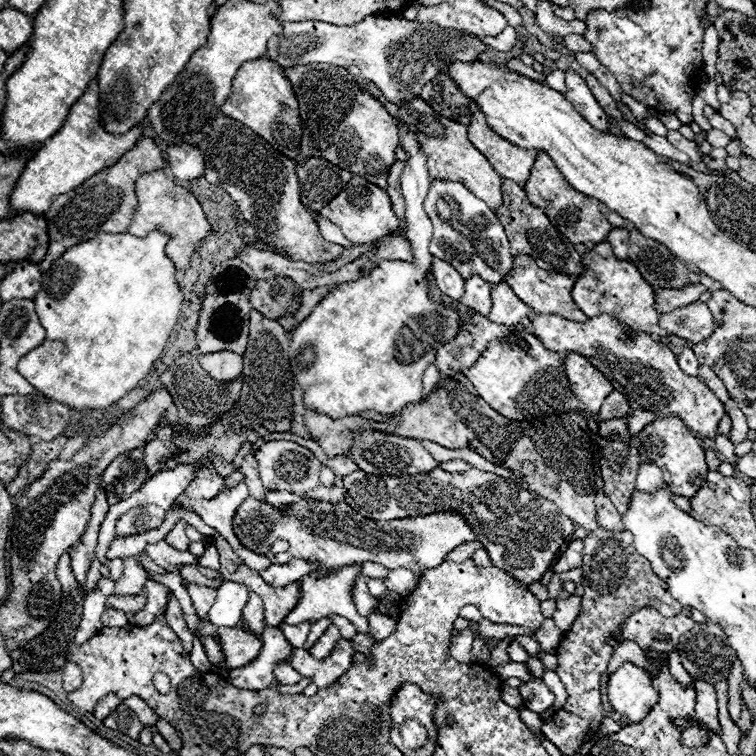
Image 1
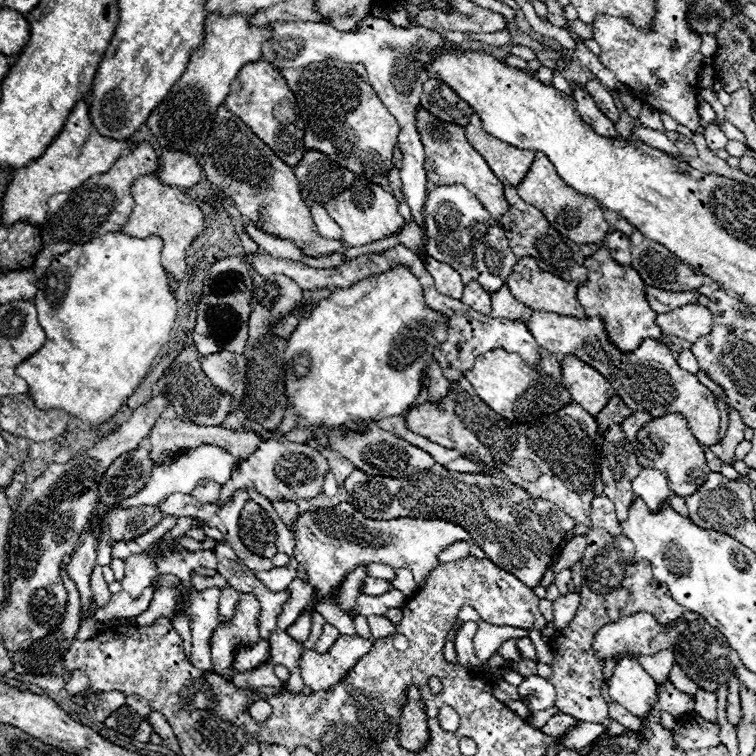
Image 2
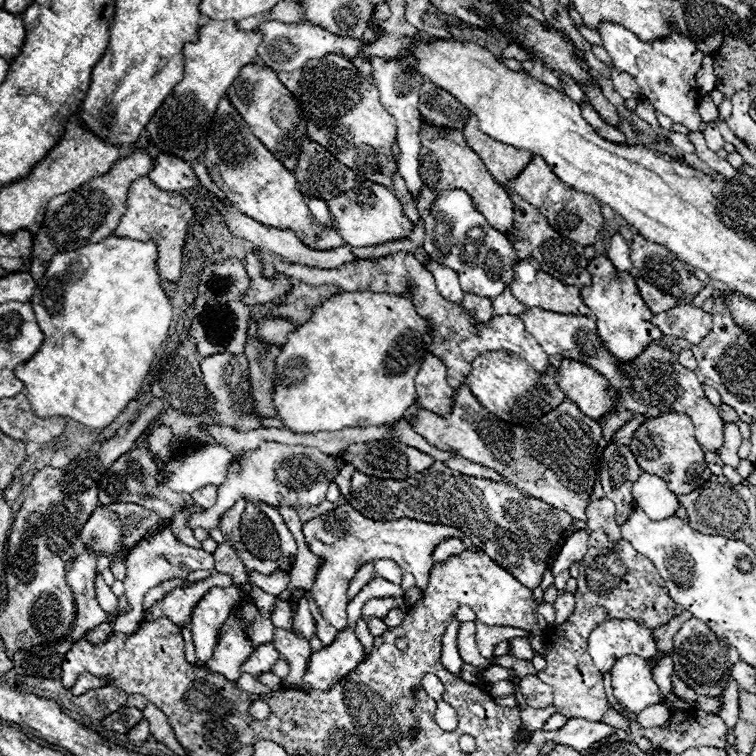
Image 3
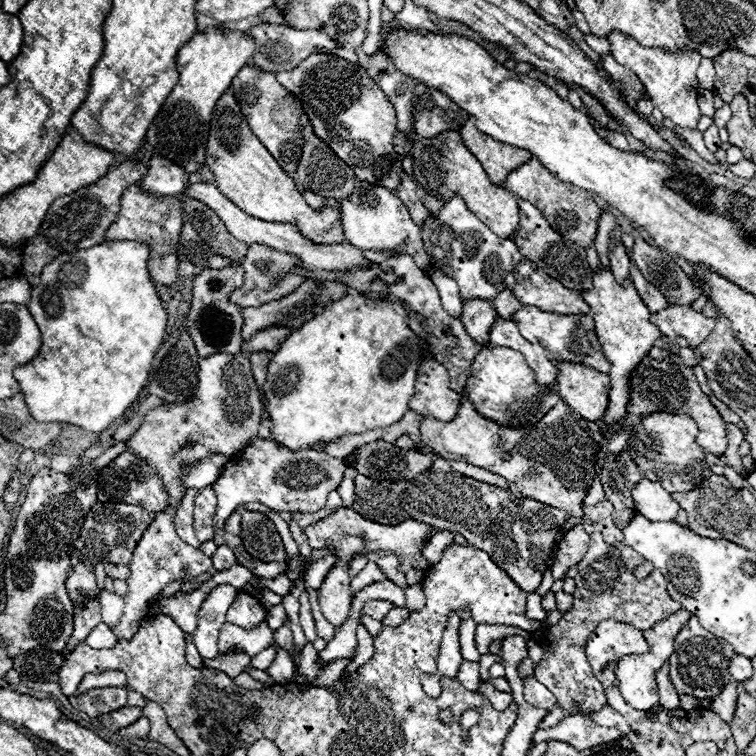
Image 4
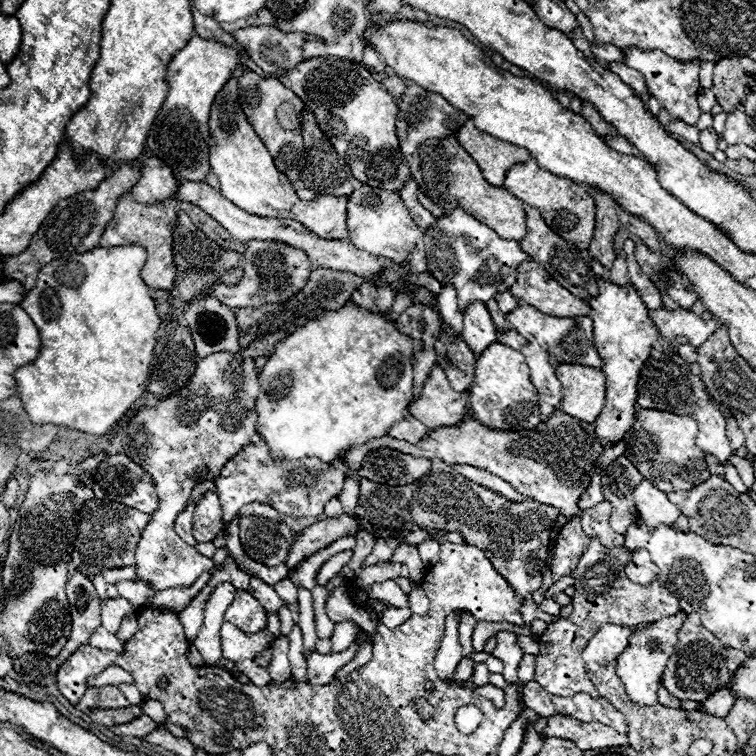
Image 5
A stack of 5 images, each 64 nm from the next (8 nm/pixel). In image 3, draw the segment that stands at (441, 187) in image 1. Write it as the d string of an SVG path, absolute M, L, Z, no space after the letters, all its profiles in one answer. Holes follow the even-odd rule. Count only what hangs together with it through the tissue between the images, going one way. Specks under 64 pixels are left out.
M460 188L438 192L430 208L430 216L434 218L434 224L426 226L424 236L424 250L428 252L430 260L458 270L464 292L482 294L488 298L502 294L502 290L508 288L510 280L514 278L514 266L520 258L516 256L508 238L492 228L476 210L470 194Z

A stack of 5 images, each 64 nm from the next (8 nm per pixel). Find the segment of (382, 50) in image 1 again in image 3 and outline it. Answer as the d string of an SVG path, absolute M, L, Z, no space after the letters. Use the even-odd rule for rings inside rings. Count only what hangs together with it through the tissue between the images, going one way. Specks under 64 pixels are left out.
M266 22L266 26L260 26L258 32L264 34L264 40L258 46L258 58L262 64L270 66L274 72L282 70L296 70L302 68L312 58L324 58L326 54L342 54L344 58L358 58L362 48L368 46L364 38L352 38L352 36L336 36L330 30L322 26L314 26L310 22L300 24L282 24L282 22ZM400 54L392 60L384 58L372 58L372 80L374 86L380 92L380 102L384 108L396 118L398 122L398 148L400 148L400 158L398 158L398 174L404 178L406 188L412 192L414 200L418 200L420 190L424 188L424 182L420 178L420 112L418 112L418 98L420 98L420 88L422 88L422 74L414 70L416 58L412 54Z

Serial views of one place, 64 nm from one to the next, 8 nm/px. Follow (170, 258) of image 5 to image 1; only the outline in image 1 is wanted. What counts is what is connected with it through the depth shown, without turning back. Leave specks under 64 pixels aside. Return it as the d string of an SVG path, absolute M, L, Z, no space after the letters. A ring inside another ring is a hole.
M154 170L148 174L142 174L136 182L136 196L138 196L138 210L134 214L134 222L130 226L130 234L134 236L146 236L152 230L162 230L172 234L170 246L166 246L166 254L174 258L178 270L188 270L190 268L190 256L194 254L196 246L200 240L204 240L210 234L210 224L208 218L196 200L196 196L176 184L164 170Z

